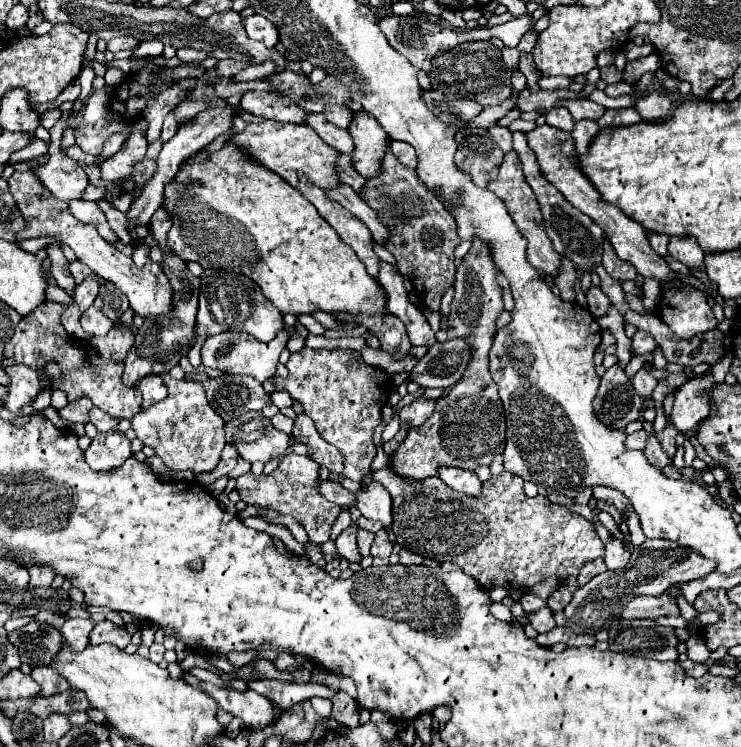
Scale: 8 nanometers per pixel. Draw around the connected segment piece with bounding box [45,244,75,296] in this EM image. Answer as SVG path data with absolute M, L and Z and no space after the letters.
M49 244L45 246L45 252L47 252L47 258L51 260L51 276L65 292L69 292L69 296L73 296L75 282L71 280L71 274L67 270L67 258L63 256L61 248L57 244Z

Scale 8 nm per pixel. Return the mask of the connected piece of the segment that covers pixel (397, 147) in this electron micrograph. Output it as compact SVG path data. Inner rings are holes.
M391 142L391 150L397 156L397 160L409 168L417 166L417 156L415 156L415 148L405 144L405 142Z

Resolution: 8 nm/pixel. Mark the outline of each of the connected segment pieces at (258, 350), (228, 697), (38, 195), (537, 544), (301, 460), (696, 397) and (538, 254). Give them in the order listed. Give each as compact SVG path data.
M281 330L277 334L277 338L267 342L267 344L255 340L253 336L249 336L245 332L221 332L221 334L209 336L205 340L205 344L201 348L201 362L207 368L223 370L227 374L247 374L247 376L253 376L259 382L265 382L271 376L275 376L279 354L285 348L287 340L289 340L289 334L285 330Z
M205 684L203 690L212 696L223 710L241 718L245 722L245 726L249 726L253 730L257 726L273 724L273 702L253 690L237 692L228 686L220 687L220 685L211 684Z
M29 170L27 172L13 172L13 176L7 182L9 182L9 190L11 190L11 194L17 202L17 208L21 212L23 220L25 220L25 228L21 232L17 232L17 244L27 240L27 238L33 238L33 236L35 238L37 236L49 236L57 244L63 242L63 244L71 246L73 252L77 254L77 258L83 264L87 264L93 272L97 272L97 276L111 280L129 298L129 304L131 304L135 314L155 320L155 318L161 318L161 316L169 316L173 312L171 284L169 284L169 278L165 276L165 272L161 270L161 266L157 262L147 262L139 270L129 256L115 250L107 240L103 240L97 234L95 226L79 222L69 212L67 204L63 200L57 200L47 188L41 188L37 176L33 176Z
M389 468L369 472L361 482L363 484L377 482L391 494L393 498L391 530L395 532L397 544L401 548L413 550L425 558L435 558L437 562L453 562L465 574L475 578L485 590L491 590L495 586L501 586L505 590L527 588L545 580L545 576L557 574L559 576L557 592L546 600L553 612L563 611L563 608L569 604L569 600L572 600L573 592L578 588L576 578L581 566L595 558L603 558L605 554L603 542L599 540L597 532L589 526L585 518L545 498L527 498L523 494L523 480L511 472L491 476L483 484L483 492L477 498L463 496L451 490L439 478L423 480L417 484L409 484L407 480L397 480L397 476L393 476L393 470Z
M289 452L281 458L279 466L271 474L253 476L251 472L237 478L237 492L245 504L261 506L261 508L275 508L281 514L293 514L297 510L297 522L307 530L307 536L311 542L323 544L331 536L331 526L341 512L337 504L329 504L319 492L319 466L309 456L299 456L295 452Z
M711 370L687 380L675 392L671 422L679 432L693 430L709 414L709 392L715 386Z
M507 152L501 166L497 168L499 174L495 180L491 180L487 184L487 188L491 192L495 192L507 206L509 210L509 216L513 218L513 222L517 224L519 232L527 238L527 260L539 270L539 272L547 272L549 276L555 276L557 270L561 268L561 254L557 254L551 246L551 240L545 232L545 226L543 226L543 216L541 216L541 210L539 210L539 204L533 196L533 190L529 188L529 184L525 182L523 178L523 170L521 170L521 160L517 156L517 152Z

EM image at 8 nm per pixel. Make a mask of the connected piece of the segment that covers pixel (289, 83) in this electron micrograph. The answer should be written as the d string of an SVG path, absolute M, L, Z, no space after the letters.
M279 72L263 80L271 82L277 94L289 96L301 108L307 108L307 112L323 112L325 106L331 104L343 106L351 100L349 88L345 88L345 84L341 84L335 76L327 76L323 82L311 84L309 78L303 74Z

